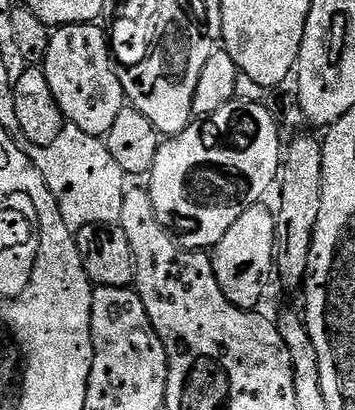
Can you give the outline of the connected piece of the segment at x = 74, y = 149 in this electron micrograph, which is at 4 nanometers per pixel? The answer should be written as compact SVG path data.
M67 123L64 128L61 129L58 138L56 138L53 143L49 143L47 145L29 145L27 152L29 154L29 157L33 160L33 165L43 175L43 179L47 183L47 187L51 191L51 195L57 200L57 206L59 207L59 211L61 212L63 223L67 223L67 227L71 231L82 229L83 227L87 227L88 225L111 225L120 222L121 212L123 211L123 195L125 194L125 190L127 188L127 182L125 182L127 181L127 174L123 170L121 170L119 163L115 163L115 159L111 159L109 149L107 148L107 146L105 146L105 142L104 140L102 140L102 138L91 136L85 133L85 131L81 131L79 127Z

